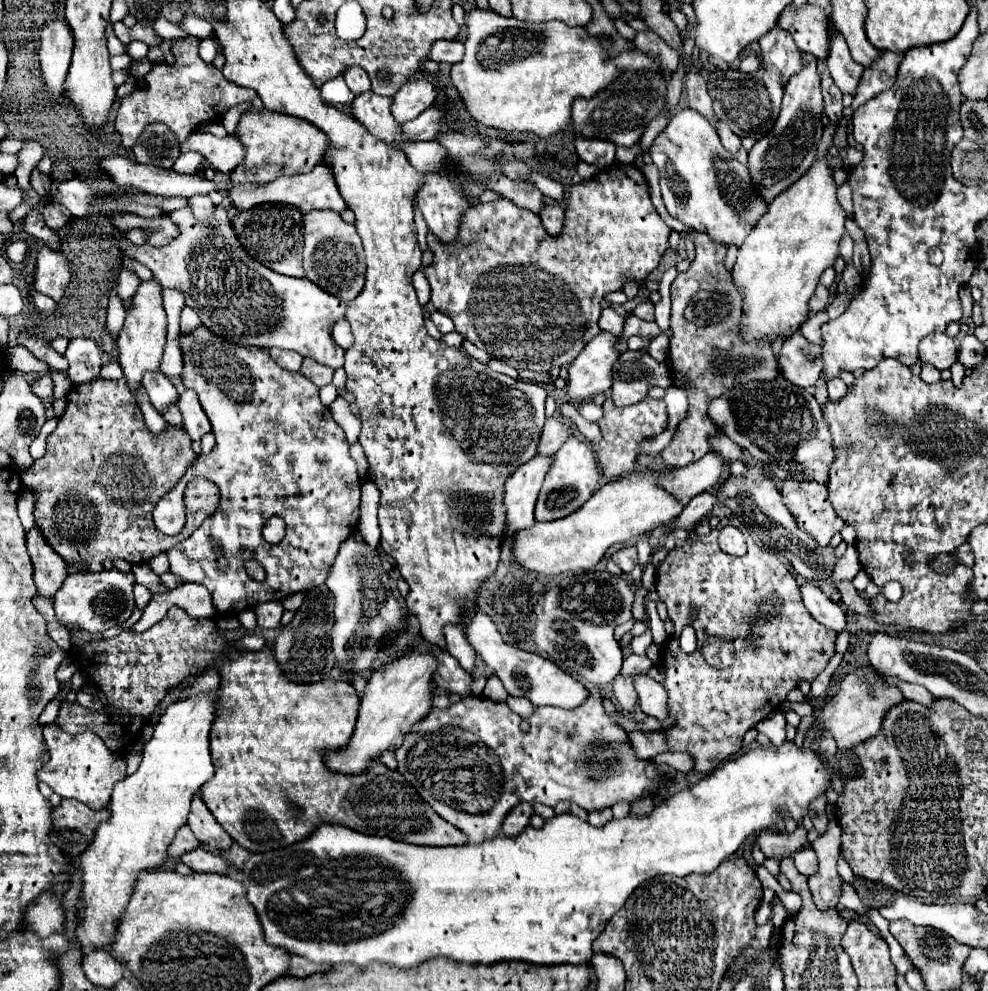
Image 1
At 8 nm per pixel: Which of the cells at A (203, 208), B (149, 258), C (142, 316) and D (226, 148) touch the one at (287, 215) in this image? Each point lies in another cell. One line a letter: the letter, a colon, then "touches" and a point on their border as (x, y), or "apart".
A: apart
B: touches (258, 260)
C: apart
D: apart

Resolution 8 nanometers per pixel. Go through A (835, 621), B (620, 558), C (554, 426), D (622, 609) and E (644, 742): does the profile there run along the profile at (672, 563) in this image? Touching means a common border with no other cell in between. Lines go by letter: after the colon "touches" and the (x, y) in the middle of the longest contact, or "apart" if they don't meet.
A: touches (811, 614)
B: apart
C: apart
D: apart
E: touches (666, 739)

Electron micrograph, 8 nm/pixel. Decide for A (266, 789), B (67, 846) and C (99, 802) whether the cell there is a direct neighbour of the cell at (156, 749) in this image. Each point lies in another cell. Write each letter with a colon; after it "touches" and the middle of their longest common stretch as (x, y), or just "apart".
A: touches (209, 745)
B: touches (94, 833)
C: touches (112, 790)

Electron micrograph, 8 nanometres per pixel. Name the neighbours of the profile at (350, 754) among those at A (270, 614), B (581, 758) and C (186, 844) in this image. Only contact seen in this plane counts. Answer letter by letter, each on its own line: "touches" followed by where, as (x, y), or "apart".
A: apart
B: touches (411, 728)
C: apart

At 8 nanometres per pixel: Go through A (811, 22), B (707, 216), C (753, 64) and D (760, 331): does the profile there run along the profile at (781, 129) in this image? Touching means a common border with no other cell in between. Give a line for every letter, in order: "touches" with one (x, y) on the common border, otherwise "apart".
A: touches (811, 54)
B: touches (755, 185)
C: apart
D: touches (793, 183)

